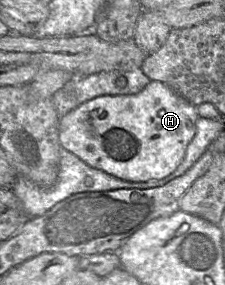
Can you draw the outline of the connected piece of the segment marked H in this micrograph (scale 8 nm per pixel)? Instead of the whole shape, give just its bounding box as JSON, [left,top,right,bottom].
[59,81,197,182]

